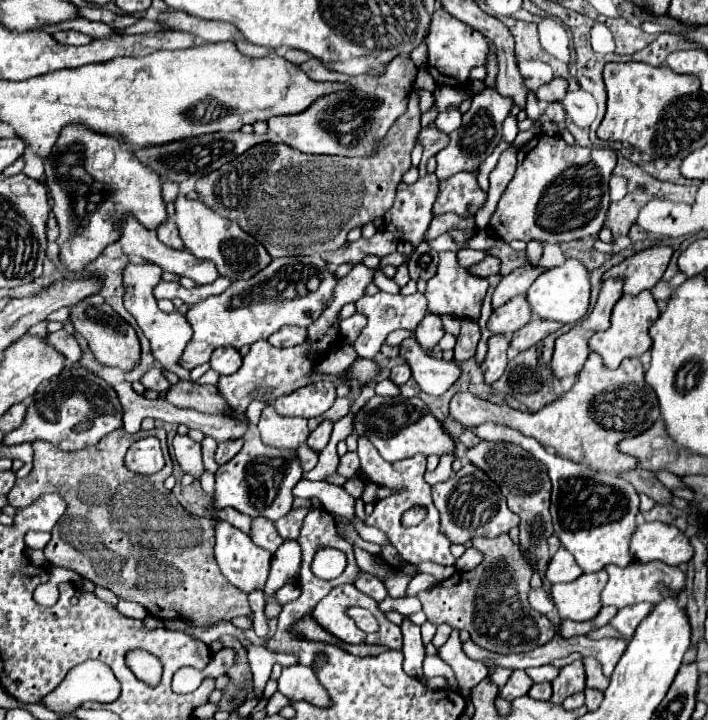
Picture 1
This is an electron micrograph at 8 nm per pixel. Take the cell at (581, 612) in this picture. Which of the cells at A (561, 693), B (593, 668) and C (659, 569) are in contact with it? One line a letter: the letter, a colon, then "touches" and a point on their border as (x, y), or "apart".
A: apart
B: apart
C: touches (604, 587)

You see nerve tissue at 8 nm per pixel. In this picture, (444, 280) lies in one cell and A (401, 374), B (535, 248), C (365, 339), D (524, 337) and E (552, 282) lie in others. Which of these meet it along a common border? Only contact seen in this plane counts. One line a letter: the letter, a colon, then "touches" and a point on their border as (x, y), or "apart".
A: apart
B: apart
C: touches (427, 301)
D: apart
E: apart

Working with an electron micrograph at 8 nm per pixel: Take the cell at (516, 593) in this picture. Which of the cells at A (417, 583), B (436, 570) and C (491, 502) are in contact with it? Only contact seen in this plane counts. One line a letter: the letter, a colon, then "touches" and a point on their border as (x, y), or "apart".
A: touches (426, 589)
B: touches (447, 578)
C: touches (490, 538)

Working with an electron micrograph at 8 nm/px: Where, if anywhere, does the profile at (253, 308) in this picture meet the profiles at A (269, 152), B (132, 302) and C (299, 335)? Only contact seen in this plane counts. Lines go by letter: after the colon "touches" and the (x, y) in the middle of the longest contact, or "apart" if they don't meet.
A: touches (297, 255)
B: touches (186, 345)
C: touches (284, 327)

